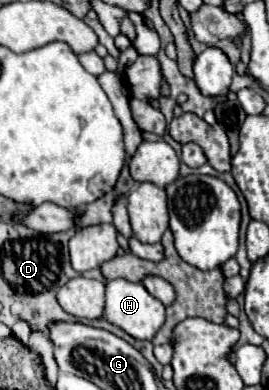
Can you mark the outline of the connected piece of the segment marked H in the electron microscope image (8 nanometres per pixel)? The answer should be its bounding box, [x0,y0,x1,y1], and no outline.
[105,280,165,340]

